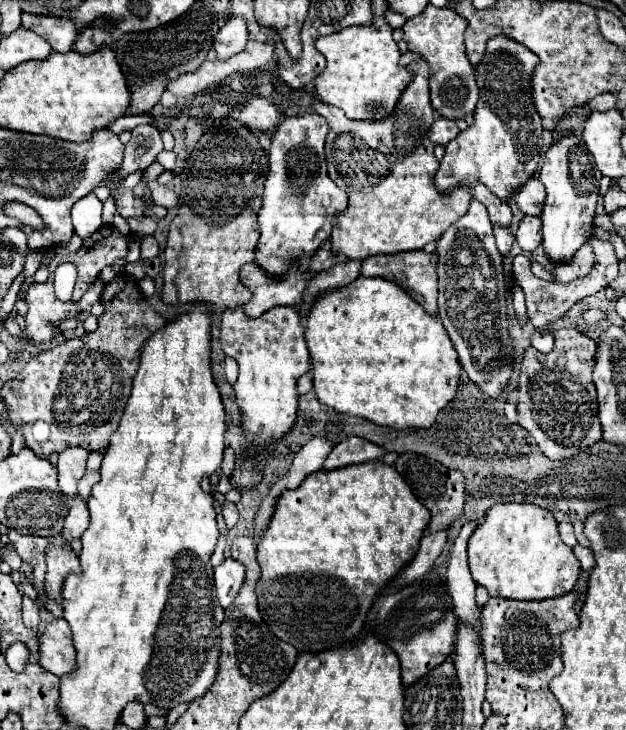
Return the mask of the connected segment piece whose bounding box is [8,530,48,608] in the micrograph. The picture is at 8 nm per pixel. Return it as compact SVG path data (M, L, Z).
M16 530L8 532L12 548L20 554L20 558L32 566L32 578L34 578L34 588L38 592L36 604L40 608L46 606L48 598L44 592L44 576L46 576L46 550L48 550L48 538L40 536L22 536Z

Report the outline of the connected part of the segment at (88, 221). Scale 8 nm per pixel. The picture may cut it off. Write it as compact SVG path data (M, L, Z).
M94 194L80 198L72 206L72 224L80 238L94 234L98 228L102 228L102 202Z

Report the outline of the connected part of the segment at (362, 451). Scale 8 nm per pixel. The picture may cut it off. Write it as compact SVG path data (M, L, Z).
M350 436L334 446L334 452L326 458L324 468L334 470L350 464L360 464L368 460L380 460L384 456L384 450L378 448L378 444L370 440L362 440L360 436Z

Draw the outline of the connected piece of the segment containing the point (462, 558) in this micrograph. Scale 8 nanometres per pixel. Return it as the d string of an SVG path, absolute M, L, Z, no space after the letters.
M466 522L454 540L452 554L448 560L448 570L446 570L446 582L448 582L448 592L454 600L454 612L458 620L462 620L466 626L470 626L476 636L482 642L482 620L480 620L480 606L476 604L476 582L470 574L468 568L468 556L466 556L466 544L470 534L474 532L476 522Z

